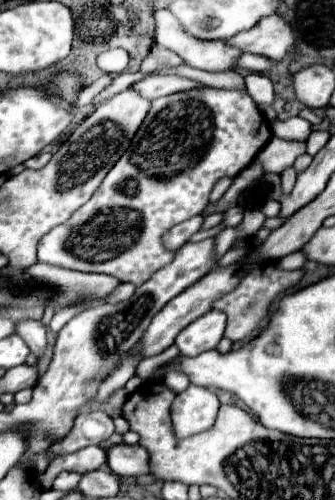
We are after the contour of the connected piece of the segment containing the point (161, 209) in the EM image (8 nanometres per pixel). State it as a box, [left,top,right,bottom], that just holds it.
[37,86,271,286]

